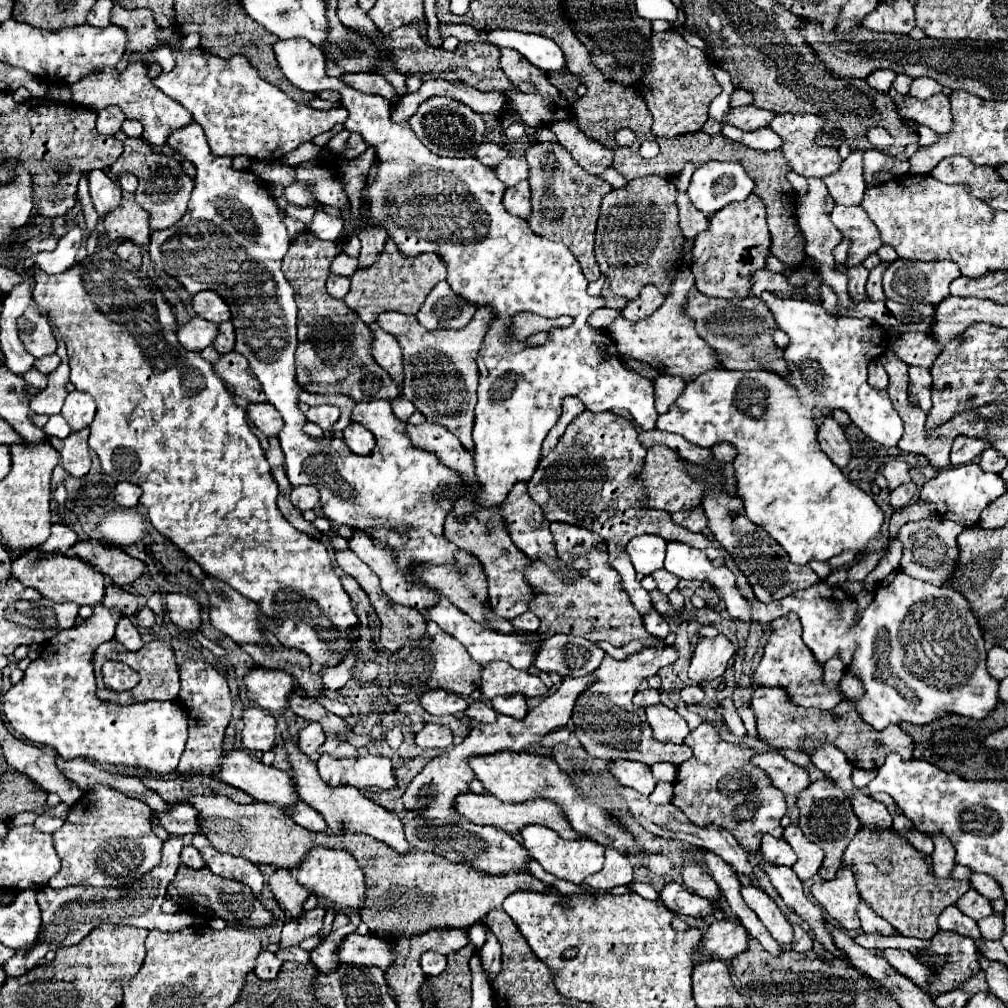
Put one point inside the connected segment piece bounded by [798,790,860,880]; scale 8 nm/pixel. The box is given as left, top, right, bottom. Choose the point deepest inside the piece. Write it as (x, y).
(834, 825)

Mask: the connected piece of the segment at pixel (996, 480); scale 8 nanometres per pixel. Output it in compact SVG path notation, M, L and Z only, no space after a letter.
M970 464L964 468L950 468L950 472L938 472L934 478L930 478L922 490L920 490L920 502L930 502L936 506L936 510L944 510L940 512L942 518L954 520L964 528L976 526L980 520L980 512L998 496L1002 496L1006 492L1006 484L1000 478L1000 474L992 474L992 472L984 472L980 468L980 464Z

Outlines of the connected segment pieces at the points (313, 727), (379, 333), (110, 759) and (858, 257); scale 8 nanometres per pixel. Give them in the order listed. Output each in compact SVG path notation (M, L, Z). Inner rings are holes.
M310 722L306 728L302 728L298 732L298 748L316 760L318 756L318 748L324 744L324 730L318 722Z
M372 326L374 330L374 360L394 378L398 388L404 388L404 372L402 372L402 348L396 342L396 338L388 332L384 332L378 326Z
M102 604L94 606L94 614L72 626L66 632L59 632L48 640L40 656L30 662L24 672L24 678L14 684L2 696L2 712L8 724L26 740L42 746L54 748L64 760L86 758L96 764L112 764L112 766L134 766L146 768L158 774L176 772L178 760L184 752L184 744L188 738L188 716L178 700L174 702L142 702L130 706L114 706L96 698L96 682L92 670L92 652L102 644L114 638L116 622L122 618L118 608L104 608Z
M836 204L830 218L834 226L842 232L842 236L850 240L850 248L848 248L850 266L860 266L866 256L874 254L882 246L880 232L876 224L868 218L864 208Z

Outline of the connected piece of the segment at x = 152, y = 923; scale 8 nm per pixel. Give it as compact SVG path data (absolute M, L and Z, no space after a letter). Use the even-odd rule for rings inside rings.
M172 836L164 842L162 848L162 862L146 876L142 876L132 888L128 890L102 890L102 888L64 888L64 890L54 890L54 888L44 888L38 892L38 904L42 910L42 932L40 932L40 940L38 946L34 948L32 954L28 956L20 956L20 952L16 952L16 956L12 960L8 960L8 964L4 966L6 976L20 976L24 974L28 968L34 968L48 950L58 950L60 946L74 946L80 944L84 936L88 936L92 932L92 928L96 928L96 918L100 922L112 922L112 924L128 924L128 926L140 926L146 930L180 930L190 926L192 922L178 922L178 918L164 914L160 910L164 896L166 896L166 888L172 882L176 868L180 866L180 850L184 846L184 840L180 836Z

